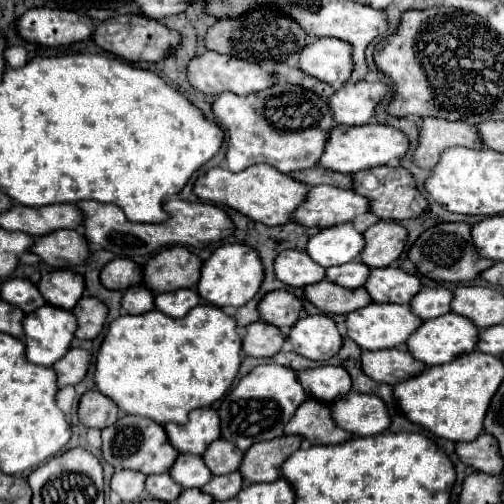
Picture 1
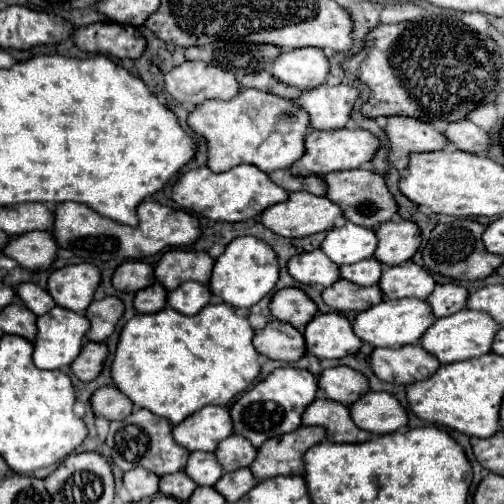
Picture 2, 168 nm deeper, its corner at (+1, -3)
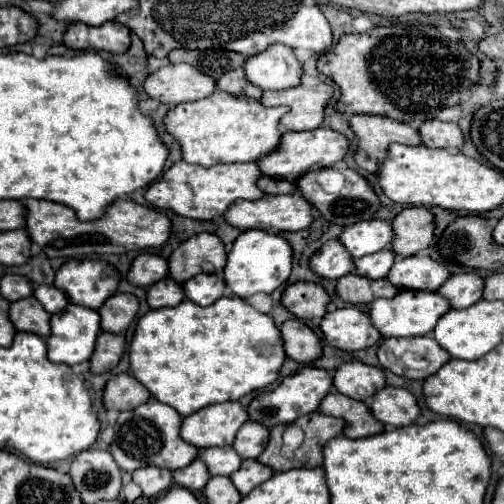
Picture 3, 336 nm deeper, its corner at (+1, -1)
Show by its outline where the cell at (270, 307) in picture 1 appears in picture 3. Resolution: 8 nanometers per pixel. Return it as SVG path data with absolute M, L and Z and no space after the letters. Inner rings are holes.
M296 282L282 292L282 306L302 320L322 318L328 302L330 298L324 288L312 282Z

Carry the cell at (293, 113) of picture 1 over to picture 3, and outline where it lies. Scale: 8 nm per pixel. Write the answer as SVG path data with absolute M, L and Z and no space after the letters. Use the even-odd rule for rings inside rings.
M216 90L204 100L174 106L166 116L166 130L180 142L184 160L190 164L210 168L220 162L258 162L280 148L280 120L284 114L288 114L286 106L266 108L254 98Z

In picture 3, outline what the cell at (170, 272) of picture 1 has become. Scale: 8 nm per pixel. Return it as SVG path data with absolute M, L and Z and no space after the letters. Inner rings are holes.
M200 234L180 244L168 258L168 276L184 284L196 274L216 274L224 268L226 252L216 234Z

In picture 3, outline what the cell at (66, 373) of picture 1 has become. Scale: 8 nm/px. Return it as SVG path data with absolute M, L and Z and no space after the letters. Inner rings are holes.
M100 334L96 340L94 354L90 358L90 372L92 374L104 374L110 372L124 354L126 340L122 334Z

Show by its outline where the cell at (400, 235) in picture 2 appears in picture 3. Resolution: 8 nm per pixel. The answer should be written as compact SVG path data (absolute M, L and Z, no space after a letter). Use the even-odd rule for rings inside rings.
M412 206L392 220L394 240L390 244L396 256L414 256L430 246L434 238L434 216L428 208Z

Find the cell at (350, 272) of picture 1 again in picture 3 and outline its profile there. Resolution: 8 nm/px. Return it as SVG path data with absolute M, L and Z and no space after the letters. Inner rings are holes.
M380 250L380 254L368 254L364 258L354 260L356 274L360 274L364 278L370 278L370 280L386 278L394 260L396 260L396 254L392 250Z

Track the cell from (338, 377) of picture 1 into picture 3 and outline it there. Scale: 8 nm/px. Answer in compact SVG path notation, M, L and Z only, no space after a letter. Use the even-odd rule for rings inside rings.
M356 360L340 364L334 372L334 388L360 402L370 402L372 394L384 386L384 372L380 368Z

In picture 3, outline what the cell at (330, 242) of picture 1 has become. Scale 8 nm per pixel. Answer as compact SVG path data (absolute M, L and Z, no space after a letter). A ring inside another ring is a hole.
M374 218L368 222L356 222L342 230L338 240L350 252L352 258L362 258L366 254L380 252L392 242L392 226L386 220Z

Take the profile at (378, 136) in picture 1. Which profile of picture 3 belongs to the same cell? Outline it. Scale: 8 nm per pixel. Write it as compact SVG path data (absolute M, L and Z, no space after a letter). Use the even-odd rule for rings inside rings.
M316 128L310 132L286 132L284 134L284 150L276 150L276 154L268 154L268 158L260 158L260 170L262 174L268 174L272 178L284 178L284 180L298 180L310 170L328 168L336 162L344 160L346 152L350 148L350 142L346 136L332 128Z

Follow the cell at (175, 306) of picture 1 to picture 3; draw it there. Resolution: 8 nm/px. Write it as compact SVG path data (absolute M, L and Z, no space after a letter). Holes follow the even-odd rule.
M198 274L188 282L184 282L182 288L184 288L184 296L198 306L210 306L226 292L224 280L218 274Z

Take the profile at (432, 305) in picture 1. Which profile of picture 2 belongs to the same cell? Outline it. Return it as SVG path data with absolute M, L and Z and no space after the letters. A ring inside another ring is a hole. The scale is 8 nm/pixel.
M448 282L448 284L436 284L434 292L428 296L428 304L432 306L436 318L442 316L450 316L462 308L466 308L466 300L468 300L468 290L460 284Z

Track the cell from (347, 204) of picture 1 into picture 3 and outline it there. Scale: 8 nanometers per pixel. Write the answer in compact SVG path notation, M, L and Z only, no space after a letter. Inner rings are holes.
M300 194L264 196L254 202L238 202L224 218L242 230L260 228L266 232L308 230L314 222L314 206Z

